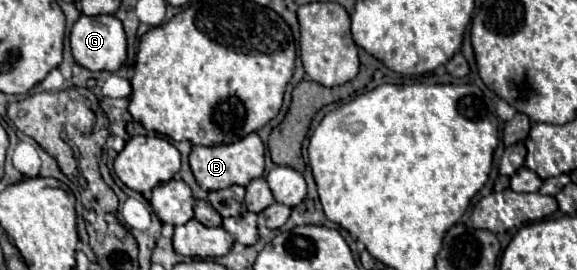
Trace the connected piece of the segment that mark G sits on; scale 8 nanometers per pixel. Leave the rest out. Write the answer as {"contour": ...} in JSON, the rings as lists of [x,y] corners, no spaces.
{"contour":[[[80,16],[78,22],[72,26],[70,32],[70,48],[74,60],[96,72],[96,70],[108,70],[116,72],[126,62],[126,34],[122,28],[122,22],[116,16]]]}

